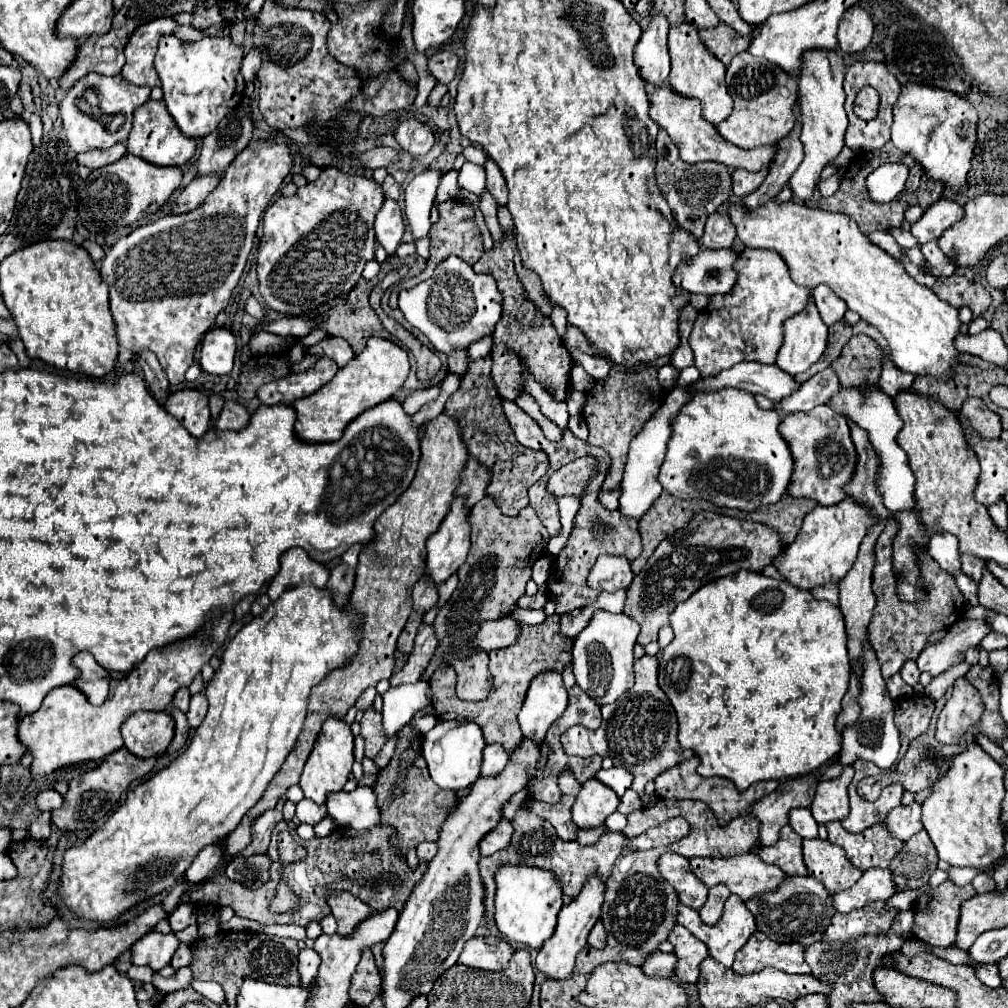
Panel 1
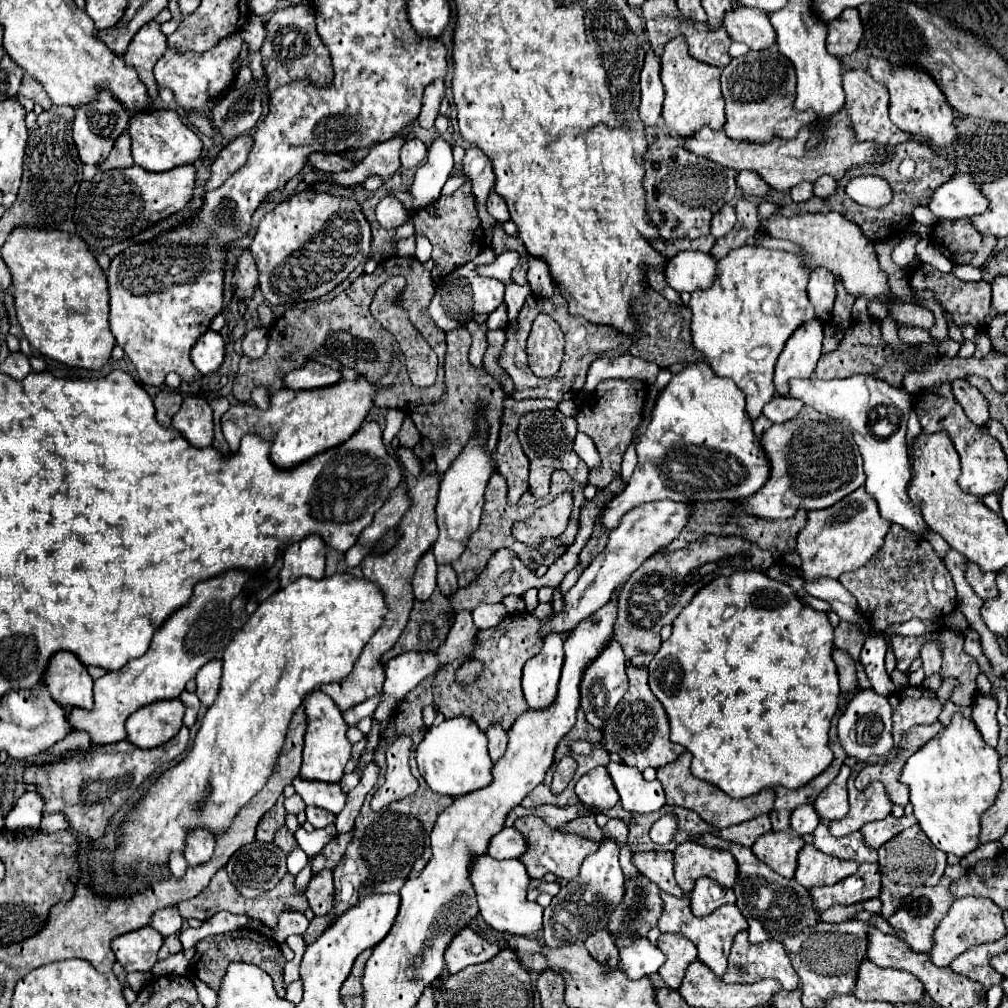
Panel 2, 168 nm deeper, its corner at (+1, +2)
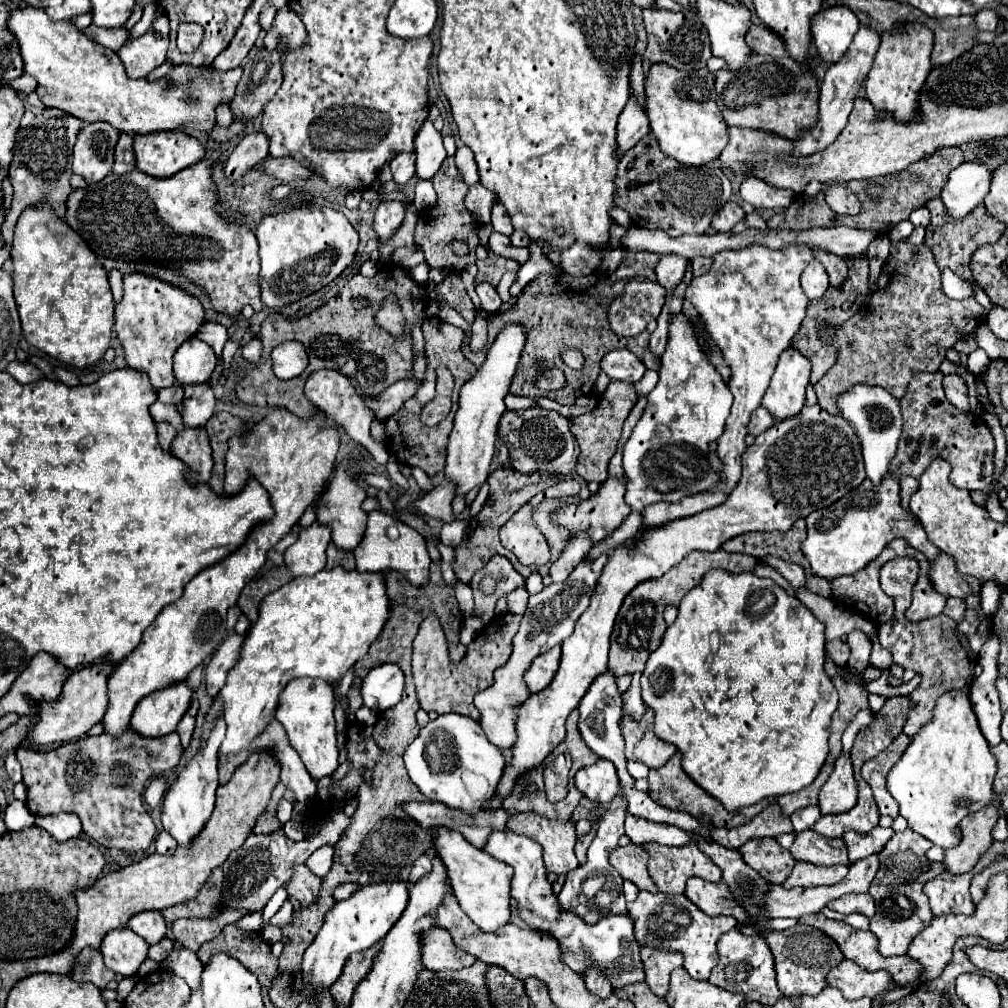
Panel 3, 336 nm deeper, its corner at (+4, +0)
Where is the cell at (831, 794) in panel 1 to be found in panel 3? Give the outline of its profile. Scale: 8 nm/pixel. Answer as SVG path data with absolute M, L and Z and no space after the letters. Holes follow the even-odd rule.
M840 755L830 779L820 791L820 811L822 813L844 813L850 811L856 803L856 781L852 777L852 763L848 757Z

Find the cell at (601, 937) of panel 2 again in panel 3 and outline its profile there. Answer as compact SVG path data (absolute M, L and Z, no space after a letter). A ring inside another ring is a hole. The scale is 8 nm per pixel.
M590 965L590 967L586 969L584 981L586 981L586 987L588 987L594 995L598 995L598 997L602 997L602 999L612 993L610 979L608 979L598 967L594 967L594 965Z

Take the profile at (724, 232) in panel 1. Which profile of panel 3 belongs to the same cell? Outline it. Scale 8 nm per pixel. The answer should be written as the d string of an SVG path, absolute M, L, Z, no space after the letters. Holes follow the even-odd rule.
M726 203L718 213L716 217L712 219L712 227L718 231L718 233L726 233L726 231L732 231L732 227L744 219L744 209L738 205L738 203Z

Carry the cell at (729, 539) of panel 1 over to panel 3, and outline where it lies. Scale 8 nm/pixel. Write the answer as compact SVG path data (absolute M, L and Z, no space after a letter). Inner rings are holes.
M718 549L714 553L692 551L662 577L642 581L638 587L634 587L626 595L626 599L620 607L620 613L616 617L614 631L612 631L612 643L610 643L612 647L610 647L608 669L612 669L616 675L644 671L650 651L654 651L660 645L662 635L666 631L666 623L664 623L666 607L670 607L670 605L678 607L680 601L686 597L686 593L690 593L694 587L700 585L704 573L708 573L710 569L718 569L718 567L734 571L734 573L744 573L744 571L754 571L756 565L758 565L758 559L752 555L746 555L746 553L734 553L734 559L732 559L732 553L726 553L722 549Z

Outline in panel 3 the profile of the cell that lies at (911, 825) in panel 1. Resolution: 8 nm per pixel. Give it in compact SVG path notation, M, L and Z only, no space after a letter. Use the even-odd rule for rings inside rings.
M874 827L870 833L858 833L858 831L846 831L846 835L842 837L848 845L848 855L850 861L860 861L868 855L880 853L882 847L886 845L886 841L894 835L894 829L888 827Z

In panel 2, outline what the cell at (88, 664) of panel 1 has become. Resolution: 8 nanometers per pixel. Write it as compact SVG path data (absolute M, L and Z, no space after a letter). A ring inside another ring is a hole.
M57 651L51 655L41 683L47 687L51 699L65 709L93 707L93 679L85 665L81 665L81 661L69 651Z

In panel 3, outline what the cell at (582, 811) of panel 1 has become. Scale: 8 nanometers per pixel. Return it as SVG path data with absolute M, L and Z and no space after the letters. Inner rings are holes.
M600 759L598 763L578 771L574 777L574 783L584 797L604 807L618 793L618 775L614 771L614 765L606 759Z

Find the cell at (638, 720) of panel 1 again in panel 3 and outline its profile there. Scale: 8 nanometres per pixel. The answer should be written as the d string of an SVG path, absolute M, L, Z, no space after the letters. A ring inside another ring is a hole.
M646 707L642 719L630 719L630 717L620 719L620 731L626 741L624 747L626 759L640 761L650 769L662 767L676 753L674 745L656 737L652 725L654 725L654 711L650 711L650 707Z

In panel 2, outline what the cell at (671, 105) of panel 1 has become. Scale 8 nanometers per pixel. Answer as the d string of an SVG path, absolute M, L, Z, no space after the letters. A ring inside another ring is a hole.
M841 109L841 113L835 113L833 117L825 117L825 121L821 121L821 125L825 125L825 133L813 149L807 149L807 141L809 141L813 125L805 125L797 133L795 139L773 137L767 145L757 145L751 141L733 141L725 135L723 129L713 131L707 127L697 131L695 137L679 139L679 141L691 153L707 157L723 167L729 167L735 171L745 171L745 169L755 171L757 175L761 175L761 179L767 185L771 185L777 191L789 191L791 187L799 185L801 181L815 183L821 175L831 175L833 179L839 181L849 169L861 167L865 163L881 165L891 155L891 151L887 151L885 145L877 145L875 141L857 141L855 133L853 133L853 125L849 121L849 113L845 109Z

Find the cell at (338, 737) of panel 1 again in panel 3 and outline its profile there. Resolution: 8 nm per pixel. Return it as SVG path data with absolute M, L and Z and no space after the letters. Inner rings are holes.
M294 679L280 695L276 719L284 725L290 745L300 755L304 767L314 779L330 777L338 769L338 735L334 721L334 693L332 685L322 679Z

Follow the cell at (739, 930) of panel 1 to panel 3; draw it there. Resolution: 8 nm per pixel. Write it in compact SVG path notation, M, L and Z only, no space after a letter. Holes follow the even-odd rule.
M640 891L638 899L628 903L628 911L634 919L634 933L638 945L650 945L658 949L674 949L684 955L684 967L694 979L708 979L712 969L718 963L716 943L720 935L728 933L738 925L734 917L718 915L710 917L702 913L686 895L666 895L666 893L650 893Z

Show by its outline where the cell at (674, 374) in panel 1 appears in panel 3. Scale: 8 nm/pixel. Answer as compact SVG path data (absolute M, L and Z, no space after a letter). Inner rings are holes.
M618 349L618 351L610 351L610 355L606 355L600 363L602 371L616 381L626 381L626 383L638 383L644 377L644 363L630 351L626 349Z

